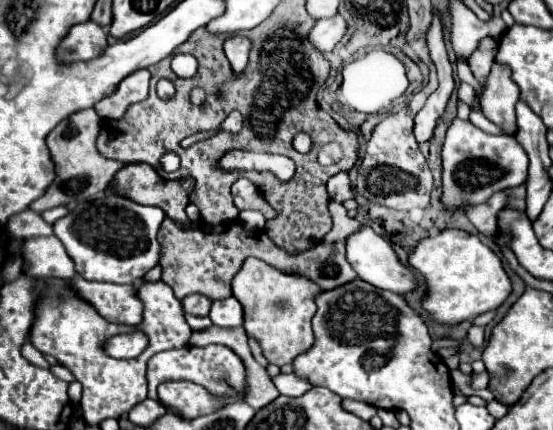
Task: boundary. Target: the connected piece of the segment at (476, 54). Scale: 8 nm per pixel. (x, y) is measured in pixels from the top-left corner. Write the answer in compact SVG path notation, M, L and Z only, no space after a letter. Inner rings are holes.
M483 37L477 45L477 49L471 53L469 57L469 67L475 75L475 79L479 81L481 89L479 93L475 93L475 101L479 101L483 89L485 89L485 81L489 77L489 69L493 67L493 61L495 61L495 53L497 53L497 39L493 37Z

